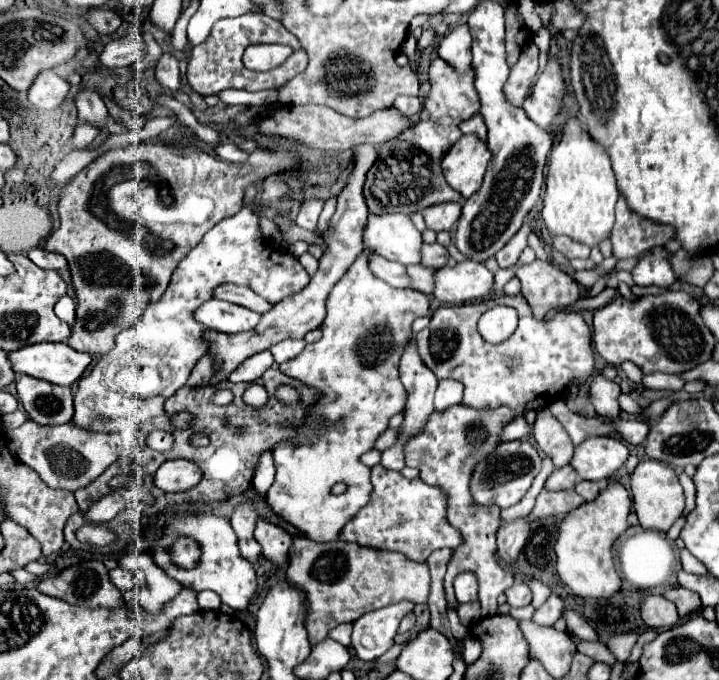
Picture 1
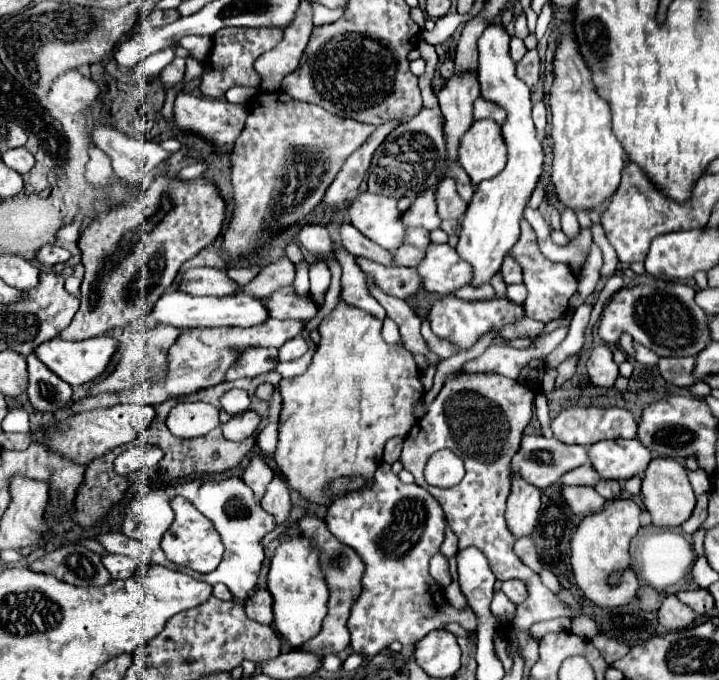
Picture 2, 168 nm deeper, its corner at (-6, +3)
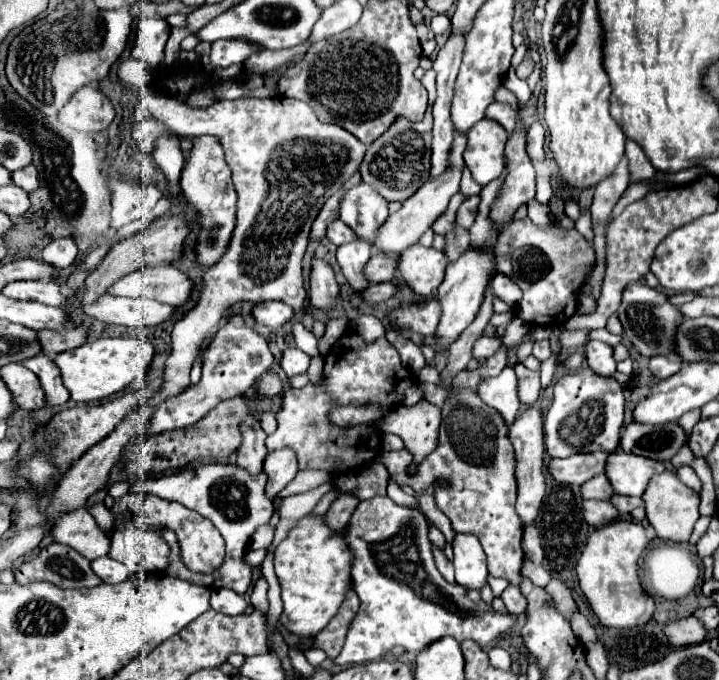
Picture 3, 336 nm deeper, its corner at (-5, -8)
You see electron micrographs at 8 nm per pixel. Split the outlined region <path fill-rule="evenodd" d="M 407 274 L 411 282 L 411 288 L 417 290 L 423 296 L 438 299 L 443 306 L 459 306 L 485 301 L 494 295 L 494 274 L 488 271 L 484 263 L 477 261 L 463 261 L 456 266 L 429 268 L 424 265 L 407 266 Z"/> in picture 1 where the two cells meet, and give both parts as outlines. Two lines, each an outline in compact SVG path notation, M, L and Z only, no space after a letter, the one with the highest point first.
M463 261L456 266L437 268L435 288L433 288L432 299L436 297L437 302L443 306L459 306L470 303L485 301L494 295L494 274L488 271L484 263L477 261Z
M424 265L407 266L411 288L423 296L430 297L435 288L436 271L437 268L429 268Z

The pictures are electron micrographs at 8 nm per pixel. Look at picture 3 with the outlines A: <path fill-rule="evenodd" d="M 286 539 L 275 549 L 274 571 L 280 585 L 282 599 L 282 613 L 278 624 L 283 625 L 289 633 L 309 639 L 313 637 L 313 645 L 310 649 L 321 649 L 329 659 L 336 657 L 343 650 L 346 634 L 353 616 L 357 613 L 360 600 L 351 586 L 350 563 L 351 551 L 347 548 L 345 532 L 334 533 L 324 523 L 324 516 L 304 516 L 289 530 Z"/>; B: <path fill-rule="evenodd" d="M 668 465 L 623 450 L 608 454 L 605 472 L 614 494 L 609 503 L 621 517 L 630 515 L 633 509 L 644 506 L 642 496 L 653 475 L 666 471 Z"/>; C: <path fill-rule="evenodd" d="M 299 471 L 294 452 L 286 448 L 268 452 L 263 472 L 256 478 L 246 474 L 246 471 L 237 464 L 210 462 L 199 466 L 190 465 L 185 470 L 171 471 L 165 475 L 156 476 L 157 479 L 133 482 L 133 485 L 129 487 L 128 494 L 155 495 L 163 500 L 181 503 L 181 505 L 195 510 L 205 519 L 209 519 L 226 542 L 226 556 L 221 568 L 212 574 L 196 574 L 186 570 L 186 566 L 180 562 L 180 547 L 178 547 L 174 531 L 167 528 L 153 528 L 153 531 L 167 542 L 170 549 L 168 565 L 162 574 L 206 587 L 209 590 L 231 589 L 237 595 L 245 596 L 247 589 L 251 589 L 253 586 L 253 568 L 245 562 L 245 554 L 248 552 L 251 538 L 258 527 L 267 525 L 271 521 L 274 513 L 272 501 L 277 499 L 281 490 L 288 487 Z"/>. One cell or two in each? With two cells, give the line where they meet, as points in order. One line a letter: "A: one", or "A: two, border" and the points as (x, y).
A: two, border (350, 584), (344, 591), (343, 600), (336, 612), (313, 637)
B: two, border (614, 494), (625, 494), (641, 498)
C: two, border (263, 471), (265, 474), (264, 493), (272, 500)

